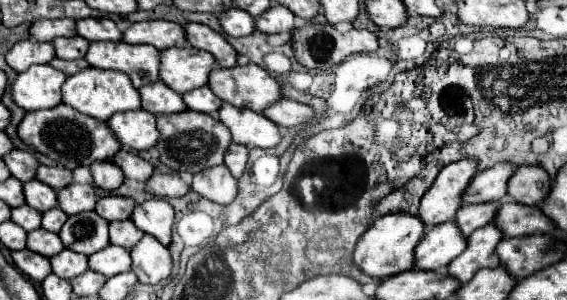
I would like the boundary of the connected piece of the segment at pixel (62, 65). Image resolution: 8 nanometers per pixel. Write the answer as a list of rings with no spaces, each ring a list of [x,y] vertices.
[[[53,58],[49,64],[51,64],[53,68],[57,68],[57,70],[61,70],[61,72],[63,72],[63,74],[67,74],[67,76],[71,76],[71,74],[75,74],[75,72],[79,70],[75,62],[69,62],[69,60],[59,60],[59,58]]]

